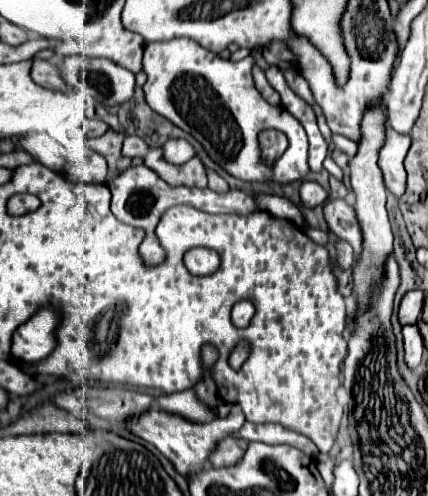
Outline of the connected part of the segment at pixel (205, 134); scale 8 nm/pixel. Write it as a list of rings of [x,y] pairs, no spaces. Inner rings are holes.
[[[189,37],[147,43],[143,55],[143,71],[149,75],[149,81],[145,83],[143,91],[153,111],[157,111],[183,131],[191,133],[205,147],[209,157],[219,163],[229,175],[243,181],[299,181],[311,171],[307,163],[307,133],[289,111],[285,111],[281,105],[271,107],[261,97],[251,75],[253,67],[253,55],[241,61],[221,59]],[[261,129],[283,131],[289,139],[289,149],[271,169],[265,167],[259,159],[261,151],[257,135]]]

